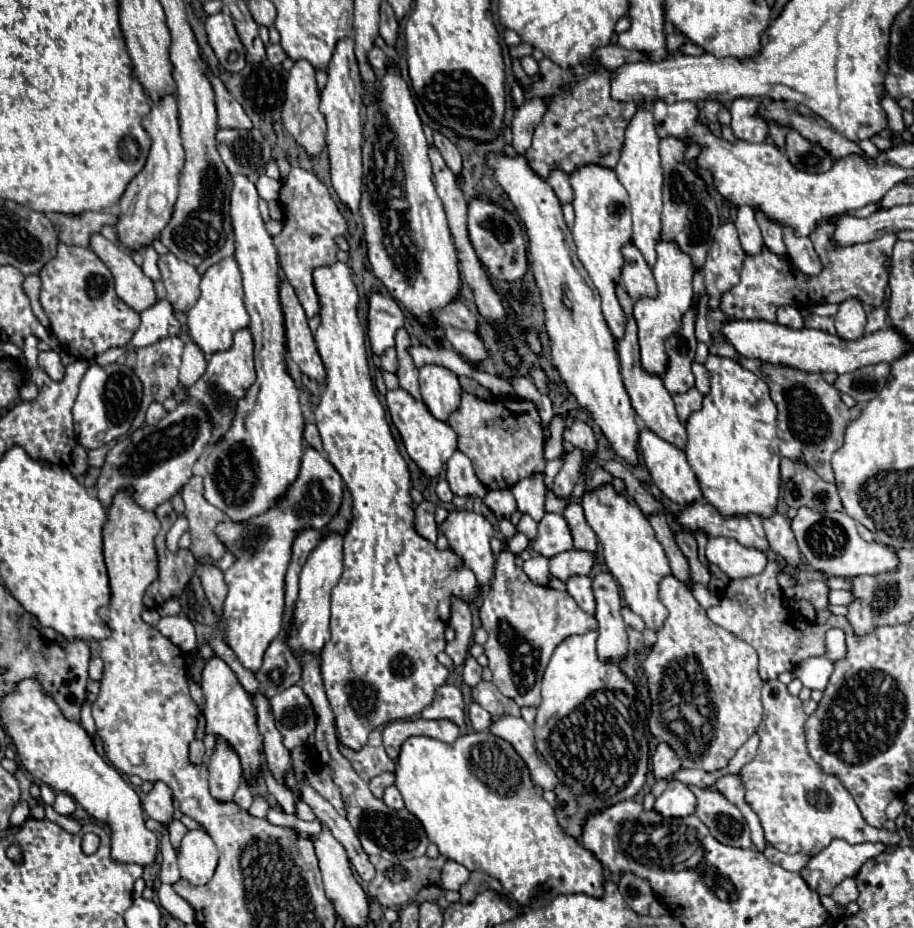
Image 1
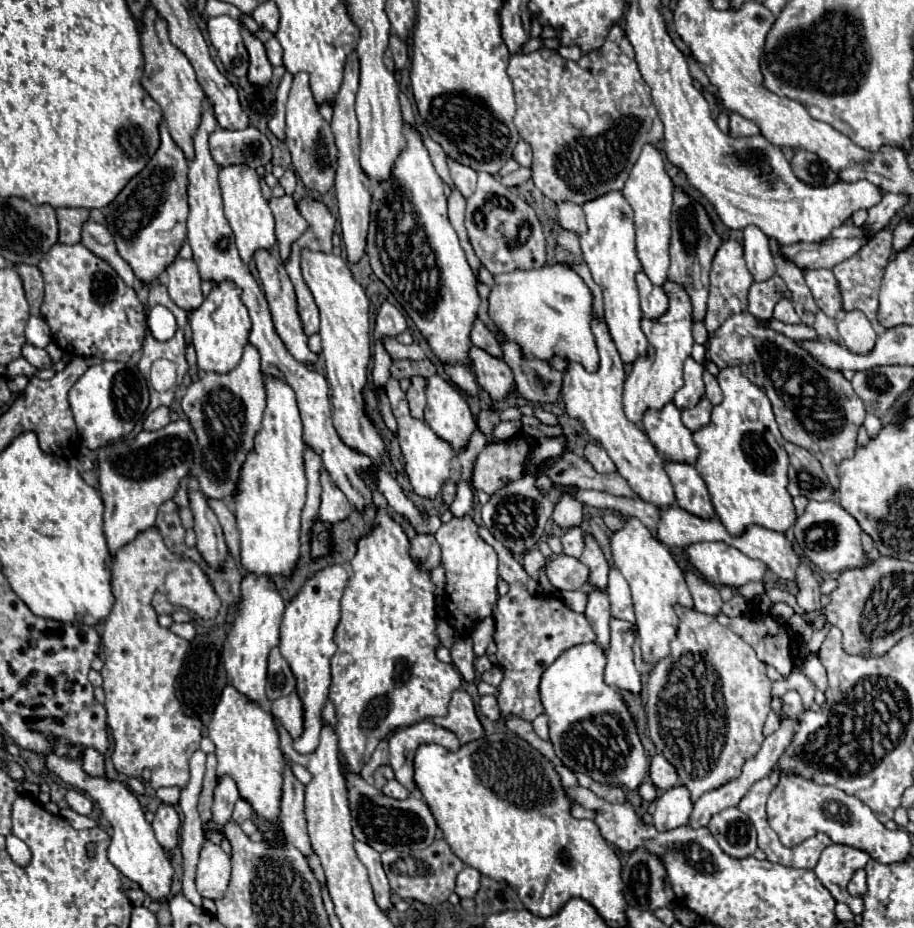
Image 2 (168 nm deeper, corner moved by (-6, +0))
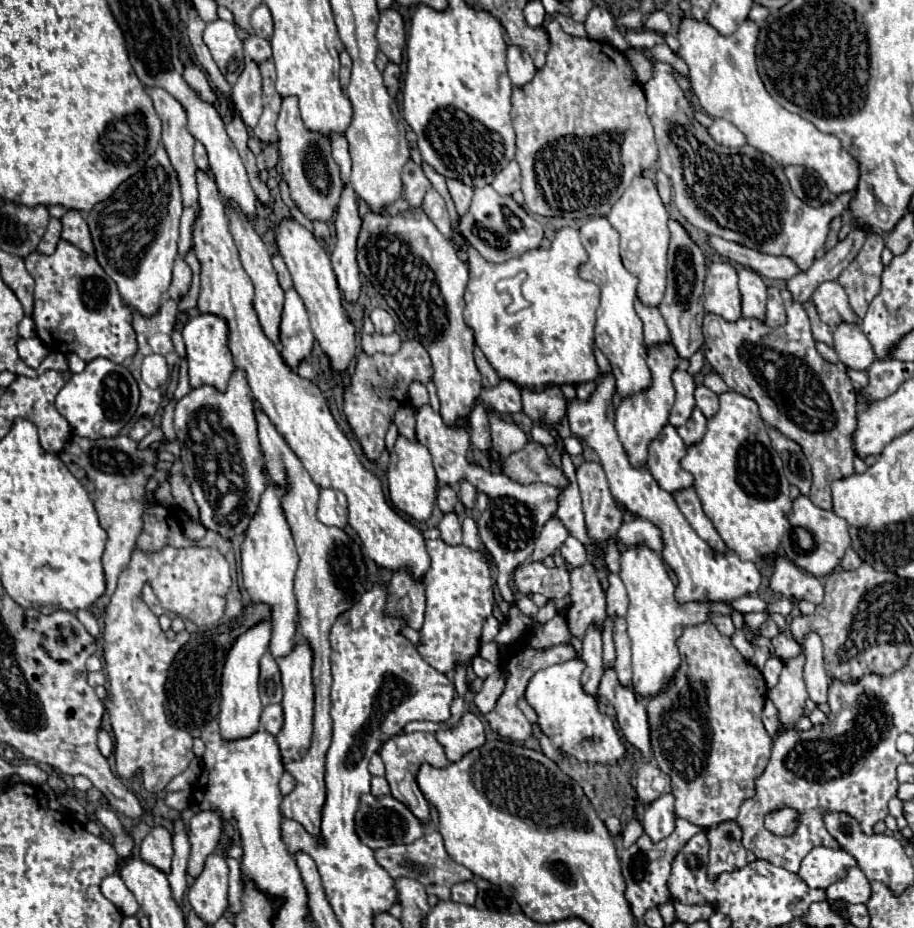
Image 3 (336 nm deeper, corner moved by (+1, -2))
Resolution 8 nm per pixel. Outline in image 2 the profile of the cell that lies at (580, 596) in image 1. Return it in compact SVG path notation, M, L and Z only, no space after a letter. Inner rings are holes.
M594 589L588 595L588 607L586 607L586 619L590 621L594 633L596 633L596 645L602 647L602 651L606 653L608 643L610 643L610 601L608 595L600 589Z

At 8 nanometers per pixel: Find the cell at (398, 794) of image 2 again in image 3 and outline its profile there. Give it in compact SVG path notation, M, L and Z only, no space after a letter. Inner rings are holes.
M373 777L371 779L371 795L375 797L383 797L383 795L389 795L389 783L385 777Z

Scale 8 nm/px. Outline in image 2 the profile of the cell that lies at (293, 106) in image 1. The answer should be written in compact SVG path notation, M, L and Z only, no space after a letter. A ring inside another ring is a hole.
M306 73L294 75L290 97L286 103L286 145L292 153L292 165L302 185L308 191L318 191L320 195L326 195L334 187L334 177L338 169L338 149L330 125L318 113Z

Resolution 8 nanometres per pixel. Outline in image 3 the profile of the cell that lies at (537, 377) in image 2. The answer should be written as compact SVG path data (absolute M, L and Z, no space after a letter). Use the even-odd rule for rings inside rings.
M547 385L545 391L535 391L533 387L521 387L523 413L541 425L555 425L565 417L567 399L557 385Z

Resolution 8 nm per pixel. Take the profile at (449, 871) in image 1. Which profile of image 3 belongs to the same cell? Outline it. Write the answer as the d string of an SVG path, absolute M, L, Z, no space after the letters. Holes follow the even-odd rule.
M473 881L457 883L457 885L451 889L451 901L455 901L455 903L473 905L475 895L477 895L477 889L475 889L475 883L473 883Z

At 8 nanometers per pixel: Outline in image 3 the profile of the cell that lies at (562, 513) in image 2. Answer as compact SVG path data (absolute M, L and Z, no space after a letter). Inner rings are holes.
M551 517L543 525L543 531L541 531L539 539L537 539L531 561L541 561L543 557L553 555L567 537L569 537L569 531L563 527L563 523L559 523L559 517Z

